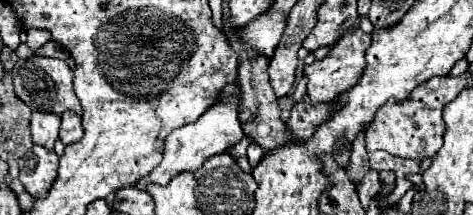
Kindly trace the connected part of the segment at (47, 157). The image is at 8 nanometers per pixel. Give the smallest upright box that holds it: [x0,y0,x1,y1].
[20,144,58,198]

